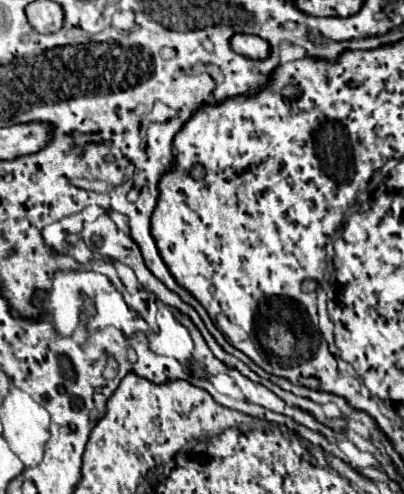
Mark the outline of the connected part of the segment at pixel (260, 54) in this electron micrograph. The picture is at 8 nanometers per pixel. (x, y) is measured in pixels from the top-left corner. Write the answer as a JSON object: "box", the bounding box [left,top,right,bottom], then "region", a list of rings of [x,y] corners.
{"box":[229,33,269,59],"region":[[[235,33],[233,41],[229,41],[235,53],[241,53],[249,59],[265,59],[269,55],[269,43],[257,35],[243,35]]]}

